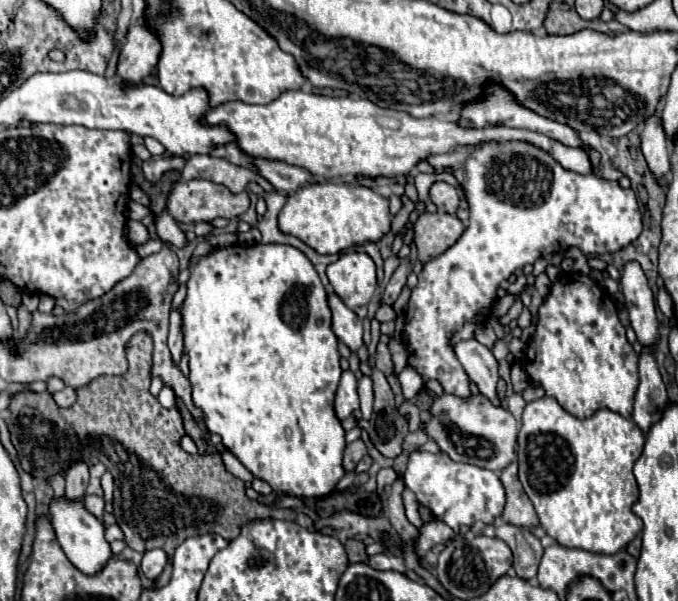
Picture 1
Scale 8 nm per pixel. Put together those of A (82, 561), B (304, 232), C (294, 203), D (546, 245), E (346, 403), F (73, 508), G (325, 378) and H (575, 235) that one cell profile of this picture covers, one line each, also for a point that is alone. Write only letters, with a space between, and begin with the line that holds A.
A F
B C
D H
E
G

